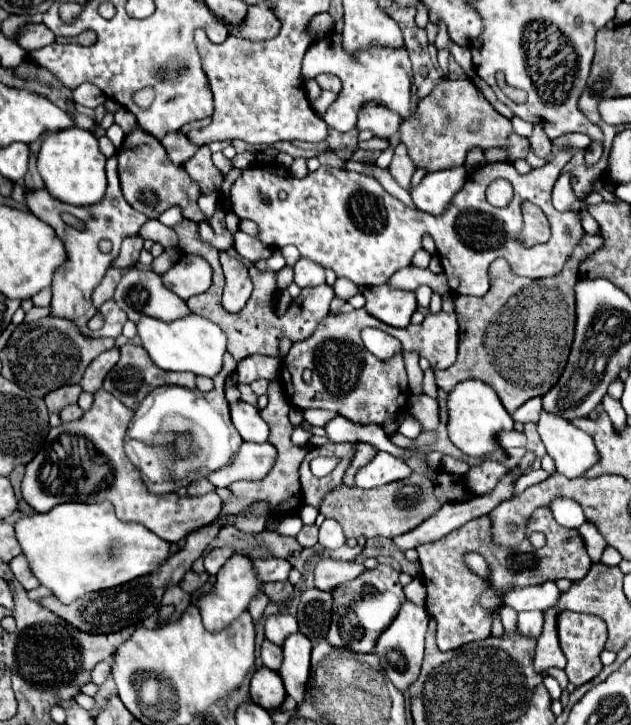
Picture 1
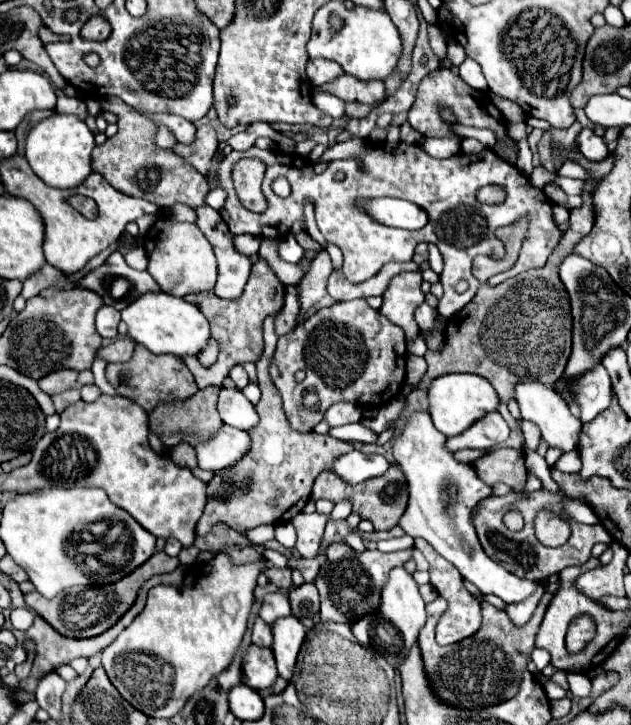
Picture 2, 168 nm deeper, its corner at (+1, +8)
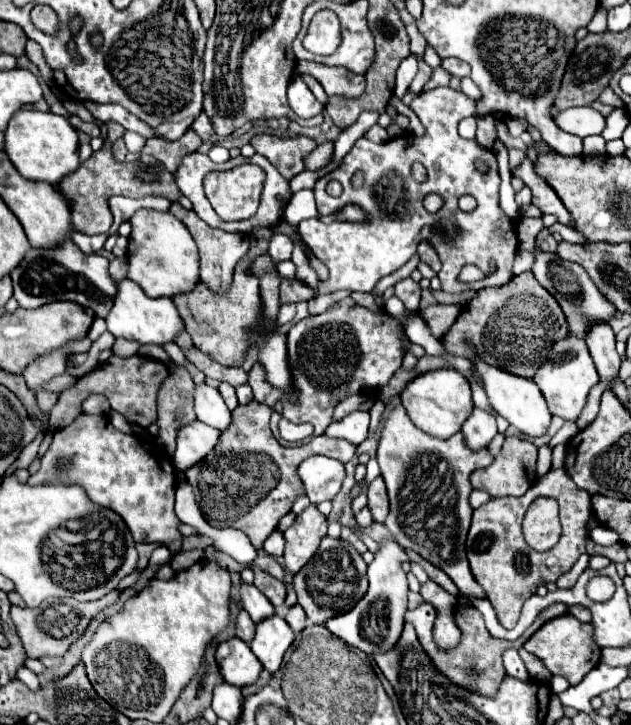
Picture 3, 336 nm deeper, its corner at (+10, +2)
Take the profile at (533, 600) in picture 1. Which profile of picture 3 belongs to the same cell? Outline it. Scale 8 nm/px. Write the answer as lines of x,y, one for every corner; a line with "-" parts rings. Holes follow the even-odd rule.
402,406
392,408
378,442
380,474
390,496
390,514
384,524
402,548
418,552
444,570
460,592
484,598
478,582
474,582
470,574
464,542
472,518
472,508
468,504
472,492
470,474
490,466
494,458
488,448
470,450
462,436
464,434
458,432
448,440
434,438
418,430

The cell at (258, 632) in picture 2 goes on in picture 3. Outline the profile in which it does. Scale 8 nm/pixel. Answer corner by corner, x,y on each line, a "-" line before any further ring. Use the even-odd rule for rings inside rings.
240,610
238,620
236,620
236,636
244,642
250,642
254,638
254,628
256,624
252,622
252,618
246,614
246,610

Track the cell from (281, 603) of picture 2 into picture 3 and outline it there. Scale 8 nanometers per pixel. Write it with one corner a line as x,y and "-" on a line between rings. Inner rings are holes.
242,582
242,586
240,586
240,602
242,602
242,608
250,614
250,618
254,622
260,622
262,618
274,616
274,606
252,584

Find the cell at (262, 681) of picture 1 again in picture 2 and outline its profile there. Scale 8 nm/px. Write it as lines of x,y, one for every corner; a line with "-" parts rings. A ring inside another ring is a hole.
251,646
243,658
243,684
253,690
271,688
279,678
275,656
269,648

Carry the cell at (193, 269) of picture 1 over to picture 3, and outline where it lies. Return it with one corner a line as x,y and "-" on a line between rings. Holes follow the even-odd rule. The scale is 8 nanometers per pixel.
138,210
130,218
132,232
128,242
128,278
142,286
150,298
176,296
198,284
198,248
188,228
172,214
158,210

